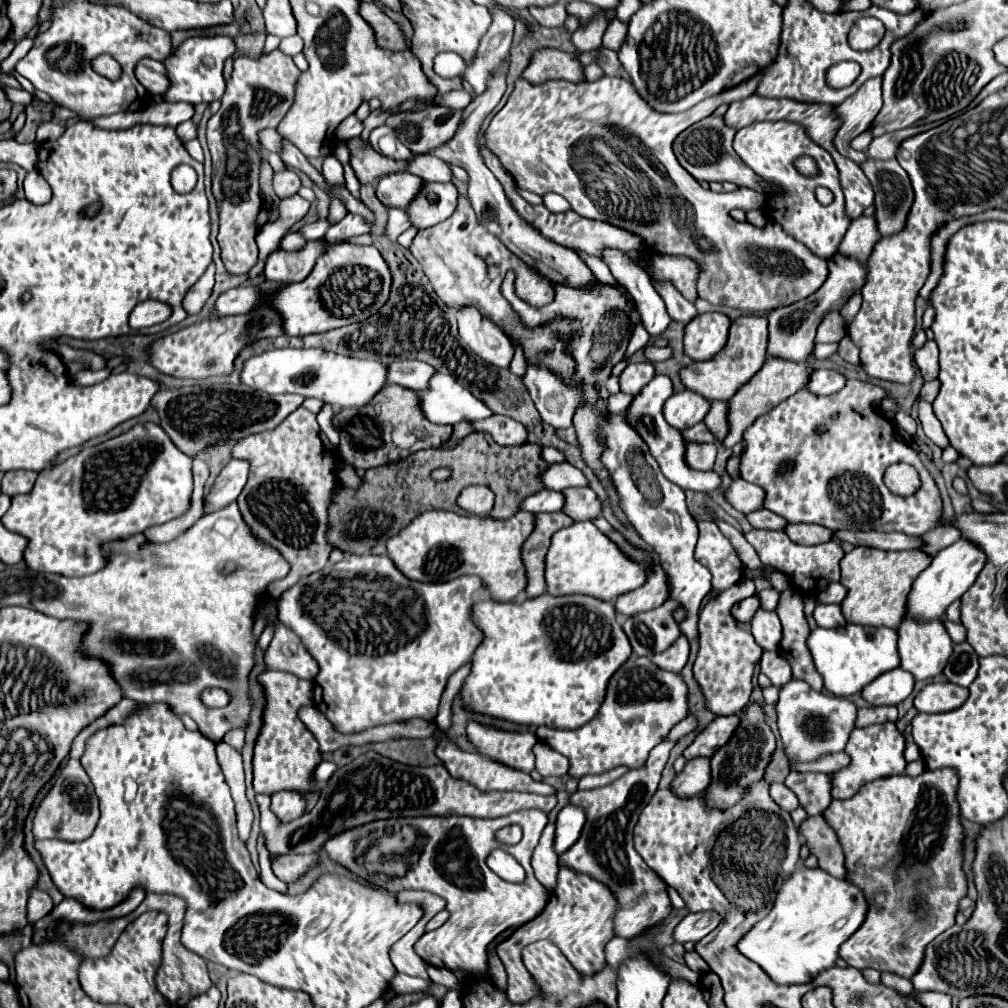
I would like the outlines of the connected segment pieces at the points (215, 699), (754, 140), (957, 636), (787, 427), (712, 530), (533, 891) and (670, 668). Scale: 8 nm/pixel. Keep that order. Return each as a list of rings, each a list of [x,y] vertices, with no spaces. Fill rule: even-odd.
[[[209,688],[203,692],[203,702],[207,706],[225,706],[225,698],[227,694],[221,688]]]
[[[757,122],[747,128],[741,128],[735,134],[733,148],[741,160],[765,182],[769,182],[773,188],[779,190],[779,194],[771,194],[765,204],[765,218],[777,222],[789,236],[799,240],[803,246],[807,246],[815,256],[819,258],[831,258],[837,250],[837,244],[841,242],[841,236],[845,234],[845,228],[849,228],[849,218],[843,212],[843,192],[839,186],[839,170],[831,158],[831,154],[822,148],[807,134],[805,130],[794,122]],[[809,154],[817,162],[817,174],[815,176],[803,176],[795,168],[795,160]],[[825,186],[833,192],[833,202],[829,206],[823,206],[817,196],[815,188]]]
[[[945,620],[943,624],[945,624],[945,630],[947,630],[947,634],[951,636],[951,640],[953,640],[955,644],[965,640],[965,628],[963,628],[963,624],[953,624],[953,622],[949,622],[949,620]]]
[[[847,380],[847,384],[845,384],[839,392],[835,392],[833,396],[825,396],[825,398],[823,398],[823,396],[817,398],[817,396],[813,396],[813,394],[811,394],[809,390],[805,390],[805,388],[799,390],[799,392],[795,392],[791,398],[787,398],[785,402],[781,402],[781,404],[779,404],[777,408],[773,408],[771,412],[759,416],[759,418],[743,432],[745,450],[743,450],[743,454],[741,454],[739,476],[741,476],[743,480],[747,480],[747,482],[753,482],[753,484],[761,486],[761,488],[765,490],[765,508],[771,510],[771,512],[775,512],[775,514],[779,514],[779,516],[785,518],[788,523],[821,524],[821,526],[825,526],[825,528],[829,528],[829,530],[841,530],[841,528],[845,528],[845,530],[883,530],[883,532],[903,532],[903,534],[907,534],[907,536],[921,536],[921,534],[925,534],[927,530],[935,528],[935,524],[937,524],[937,520],[939,520],[939,516],[941,516],[941,496],[939,496],[939,490],[937,490],[937,486],[935,486],[931,474],[929,474],[927,468],[921,464],[917,452],[915,452],[911,446],[897,442],[897,440],[893,438],[895,426],[893,426],[877,408],[873,408],[873,404],[879,402],[879,400],[883,400],[883,396],[885,396],[885,392],[883,392],[879,386],[873,386],[873,384],[869,384],[869,382],[859,382],[859,380]],[[831,414],[839,414],[835,422],[831,420]],[[819,424],[829,426],[829,430],[827,430],[825,436],[815,436],[815,426],[819,426]],[[789,462],[791,462],[791,464],[794,462],[792,470],[790,472],[783,472],[783,468],[785,468]],[[893,462],[911,464],[911,466],[919,472],[921,488],[919,488],[915,494],[911,494],[911,496],[897,496],[897,494],[893,494],[893,492],[883,484],[883,474],[885,474],[887,466],[891,466]]]
[[[699,520],[699,544],[695,548],[695,560],[701,562],[713,574],[711,598],[717,598],[727,588],[743,580],[743,562],[731,546],[731,542],[721,534],[713,520]]]
[[[527,810],[527,812],[509,814],[497,820],[483,820],[483,818],[473,818],[473,816],[449,816],[449,818],[429,816],[429,818],[411,818],[411,820],[405,818],[405,824],[409,824],[417,834],[427,836],[427,840],[423,844],[423,852],[419,860],[411,866],[411,870],[405,872],[403,876],[395,876],[389,882],[367,874],[363,866],[351,866],[351,864],[357,864],[355,860],[357,842],[361,838],[367,838],[371,832],[384,828],[386,825],[382,821],[371,822],[361,828],[353,828],[349,832],[343,832],[341,836],[333,836],[333,840],[327,840],[325,850],[333,862],[341,864],[343,868],[351,872],[357,872],[359,878],[387,892],[397,894],[401,890],[427,890],[441,896],[447,902],[445,908],[449,910],[451,916],[441,928],[433,932],[425,932],[417,940],[415,952],[431,966],[443,966],[452,971],[461,969],[472,973],[487,971],[487,944],[495,936],[499,936],[505,928],[519,926],[531,920],[545,906],[547,890],[537,882],[533,874],[531,852],[541,836],[541,830],[547,824],[547,814],[541,810]],[[509,824],[519,824],[523,828],[523,840],[515,846],[495,842],[495,832]],[[497,848],[509,852],[525,868],[527,876],[521,884],[511,884],[499,878],[487,866],[487,856]]]
[[[679,636],[679,640],[677,640],[671,648],[667,648],[667,650],[661,652],[661,654],[655,654],[651,660],[653,660],[661,670],[679,674],[679,672],[683,670],[685,662],[687,662],[687,658],[689,658],[689,642],[687,642],[685,636]]]

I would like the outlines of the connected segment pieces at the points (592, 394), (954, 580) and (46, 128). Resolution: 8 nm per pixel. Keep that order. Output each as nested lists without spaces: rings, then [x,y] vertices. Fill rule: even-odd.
[[[527,366],[527,374],[525,374],[523,382],[529,388],[529,394],[531,394],[533,402],[535,402],[535,406],[537,406],[543,422],[549,424],[549,426],[553,426],[553,428],[569,428],[572,426],[575,410],[583,400],[589,402],[594,408],[599,398],[602,398],[607,406],[607,401],[610,396],[604,386],[588,388],[585,392],[581,392],[581,390],[577,390],[576,388],[570,388],[569,386],[563,386],[553,374],[549,374],[549,372],[541,370],[541,368],[535,368],[535,366]]]
[[[957,540],[955,544],[947,546],[933,558],[929,568],[915,580],[913,590],[909,592],[909,598],[907,598],[905,616],[923,620],[923,622],[939,620],[945,614],[945,610],[949,608],[949,604],[959,600],[971,588],[971,584],[975,582],[977,574],[983,568],[983,564],[985,564],[985,554],[975,544],[971,544],[967,540]]]
[[[41,122],[36,132],[37,144],[45,142],[45,140],[57,140],[57,136],[63,134],[63,126],[61,124],[55,124],[55,122]]]

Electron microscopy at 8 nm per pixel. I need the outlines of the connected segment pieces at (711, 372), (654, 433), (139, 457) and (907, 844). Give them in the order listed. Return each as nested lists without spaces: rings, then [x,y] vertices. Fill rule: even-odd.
[[[741,316],[733,320],[729,328],[729,340],[725,344],[725,352],[721,356],[715,356],[709,362],[693,362],[685,368],[681,368],[679,376],[687,390],[693,390],[707,398],[709,402],[723,400],[727,402],[739,386],[743,386],[747,380],[753,378],[755,372],[761,370],[765,364],[765,348],[767,348],[767,318],[761,316]]]
[[[653,376],[653,380],[639,394],[635,394],[631,406],[625,412],[625,420],[643,438],[643,442],[649,446],[649,452],[657,460],[657,464],[659,464],[663,476],[667,476],[667,480],[675,482],[683,490],[697,490],[697,492],[715,490],[715,488],[719,488],[721,478],[711,470],[709,472],[699,472],[695,468],[689,468],[689,464],[685,460],[685,442],[681,440],[681,432],[673,430],[673,426],[669,426],[663,418],[661,410],[663,410],[665,400],[671,394],[673,394],[671,380],[667,376]]]
[[[145,422],[135,424],[117,438],[85,448],[77,456],[39,472],[37,484],[29,494],[11,498],[11,508],[1,522],[7,530],[29,538],[25,562],[31,570],[55,572],[63,576],[85,576],[103,568],[101,542],[137,534],[149,526],[181,516],[189,508],[191,488],[191,458],[169,440],[159,424]]]
[[[927,770],[917,778],[887,776],[861,786],[849,800],[831,800],[823,810],[825,822],[835,830],[845,852],[845,864],[849,868],[847,878],[869,892],[869,916],[865,918],[865,924],[861,924],[861,928],[839,948],[839,956],[849,966],[859,970],[875,968],[879,972],[911,978],[923,960],[925,946],[955,924],[957,904],[967,894],[967,882],[961,870],[963,828],[955,798],[957,784],[951,784],[955,780],[957,776],[953,770]],[[915,894],[925,896],[925,906],[921,906],[919,912],[913,912],[911,908],[911,898]]]

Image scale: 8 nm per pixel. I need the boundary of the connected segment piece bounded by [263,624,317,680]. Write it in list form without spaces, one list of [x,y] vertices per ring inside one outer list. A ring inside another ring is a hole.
[[[283,624],[277,626],[273,640],[265,650],[263,660],[269,670],[291,672],[305,680],[313,680],[313,676],[317,674],[315,660],[309,658],[309,654],[305,654],[297,636],[293,636],[293,632],[287,632]]]

